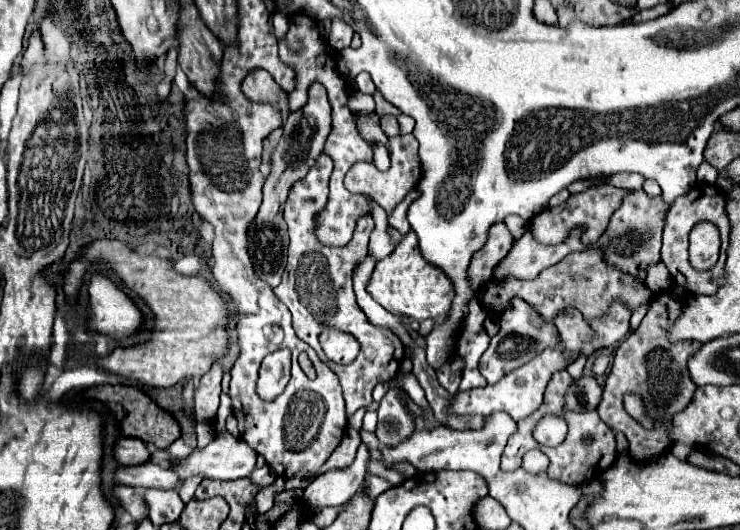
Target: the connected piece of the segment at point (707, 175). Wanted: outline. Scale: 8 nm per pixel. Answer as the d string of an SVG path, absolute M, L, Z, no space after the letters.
M699 166L697 170L697 179L702 183L714 184L716 183L717 177L718 172L712 166Z

